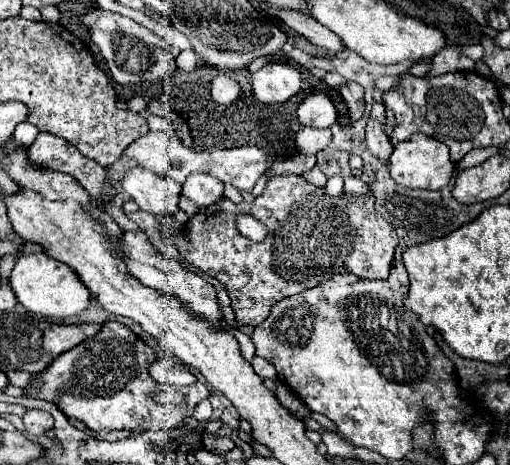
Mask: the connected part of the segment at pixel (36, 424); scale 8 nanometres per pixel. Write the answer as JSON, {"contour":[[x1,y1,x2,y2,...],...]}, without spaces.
{"contour":[[27,410,23,422,25,422,25,430,33,436,41,436,49,428,53,428,53,416,43,410]]}

